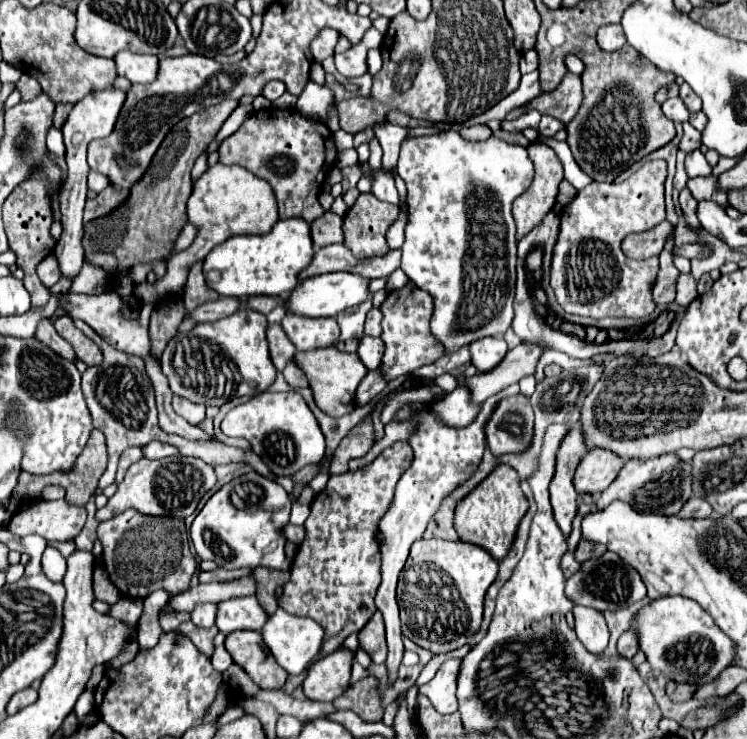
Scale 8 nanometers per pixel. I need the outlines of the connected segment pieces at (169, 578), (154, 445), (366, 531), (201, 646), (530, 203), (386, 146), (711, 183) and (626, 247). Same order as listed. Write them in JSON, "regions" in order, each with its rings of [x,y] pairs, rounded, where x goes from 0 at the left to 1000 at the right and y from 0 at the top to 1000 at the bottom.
{"regions":[[[[169,690],[166,696],[158,696],[155,701],[137,706],[131,712],[131,728],[139,742],[137,755],[139,755],[139,769],[145,774],[145,782],[166,809],[195,809],[206,798],[222,798],[228,806],[233,806],[254,796],[254,782],[262,774],[262,755],[254,747],[252,720],[244,704],[198,701],[198,698],[182,696],[182,690]]],[[[201,598],[198,604],[193,604],[193,617],[201,622],[214,622],[222,617],[233,617],[238,614],[238,606],[230,601],[220,601],[220,598]]],[[[530,598],[527,604],[517,606],[498,628],[477,639],[466,636],[461,641],[442,644],[436,660],[426,666],[415,682],[415,698],[407,706],[410,725],[399,736],[396,752],[388,766],[391,779],[388,779],[388,788],[380,790],[380,804],[375,812],[375,820],[380,820],[388,831],[418,836],[434,853],[431,877],[415,899],[452,880],[458,869],[471,855],[482,855],[487,844],[498,836],[498,831],[503,828],[501,806],[503,806],[503,793],[509,793],[509,755],[503,755],[503,728],[498,728],[498,712],[503,712],[503,701],[509,701],[509,696],[519,690],[519,679],[525,679],[530,652],[535,641],[541,641],[541,636],[549,631],[549,625],[552,625],[549,601]]],[[[244,842],[233,855],[241,855],[241,858],[246,858],[246,861],[252,861],[252,863],[262,871],[262,877],[265,877],[265,880],[270,880],[273,885],[284,888],[284,880],[286,880],[284,866],[286,866],[286,861],[292,858],[289,847],[284,847],[284,850],[278,850],[278,853],[276,853],[276,850],[257,847],[257,842]]],[[[710,195],[707,198],[707,208],[710,208],[710,217],[715,222],[715,246],[710,249],[710,254],[696,265],[691,268],[688,273],[688,298],[691,298],[691,322],[701,322],[712,309],[718,309],[726,298],[728,298],[728,290],[734,290],[744,273],[744,263],[747,263],[747,249],[755,244],[755,235],[752,235],[752,219],[750,214],[744,211],[744,206],[731,198],[731,195]]],[[[519,165],[519,168],[509,168],[506,173],[501,173],[501,181],[509,189],[509,198],[514,203],[511,227],[517,227],[517,233],[527,233],[530,230],[533,206],[535,206],[535,195],[538,195],[541,184],[546,181],[546,173],[527,171],[527,168]]],[[[956,238],[932,240],[922,242],[920,246],[926,265],[937,273],[937,271],[959,271],[964,279],[975,279],[975,268],[972,263],[959,263],[959,241]]],[[[886,300],[861,315],[846,315],[837,321],[831,330],[831,337],[841,349],[851,352],[865,352],[873,346],[881,346],[889,336],[892,319],[900,314],[897,300]]]]}

